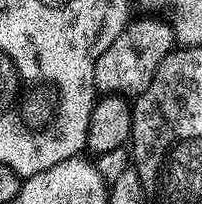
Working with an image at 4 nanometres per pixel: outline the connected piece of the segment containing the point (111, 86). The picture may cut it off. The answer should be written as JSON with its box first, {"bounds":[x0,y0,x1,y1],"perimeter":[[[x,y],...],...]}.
{"bounds":[95,19,176,97],"perimeter":[[[139,19],[128,22],[126,29],[101,53],[95,66],[95,86],[100,92],[124,97],[138,96],[153,81],[161,61],[176,46],[175,32],[166,19]]]}

